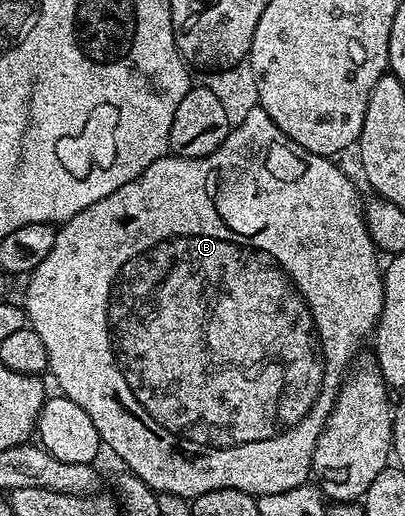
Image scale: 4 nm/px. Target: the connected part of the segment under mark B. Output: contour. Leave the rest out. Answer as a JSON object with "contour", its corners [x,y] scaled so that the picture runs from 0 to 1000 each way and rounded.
{"contour":[[[632,205],[612,219],[612,227],[602,229],[598,240],[568,248],[563,266],[543,281],[543,289],[533,289],[514,304],[457,308],[442,300],[412,297],[398,308],[375,312],[375,320],[365,320],[365,328],[356,328],[356,335],[346,335],[326,351],[316,351],[316,359],[296,359],[296,366],[286,366],[286,374],[267,374],[267,382],[257,382],[257,390],[237,390],[237,397],[217,397],[217,405],[188,413],[188,421],[178,421],[141,442],[143,457],[138,475],[128,479],[128,490],[119,490],[119,498],[109,498],[109,506],[99,506],[91,521],[72,527],[69,539],[62,543],[62,547],[67,545],[64,581],[59,581],[64,614],[72,632],[81,634],[89,645],[99,645],[99,661],[109,661],[109,676],[119,676],[121,725],[133,725],[136,738],[153,748],[146,750],[151,764],[188,777],[188,785],[198,785],[198,793],[207,793],[207,800],[217,800],[217,808],[227,808],[227,824],[237,824],[254,860],[281,872],[284,886],[304,897],[299,903],[309,911],[323,913],[336,924],[346,924],[346,932],[356,932],[378,952],[477,963],[514,955],[523,948],[570,944],[593,948],[615,959],[644,963],[691,955],[709,944],[738,942],[736,926],[746,921],[746,905],[756,905],[770,893],[780,855],[820,800],[825,779],[835,775],[835,758],[844,750],[849,729],[867,705],[877,702],[877,698],[872,700],[874,686],[881,684],[894,657],[911,659],[926,647],[933,622],[943,616],[943,593],[948,591],[948,517],[941,508],[933,512],[938,488],[923,477],[914,457],[914,436],[899,407],[899,386],[884,380],[881,359],[825,316],[832,314],[822,306],[760,297],[760,289],[731,281],[731,273],[714,269],[677,240],[672,227],[662,227],[662,219],[649,207]]]}

